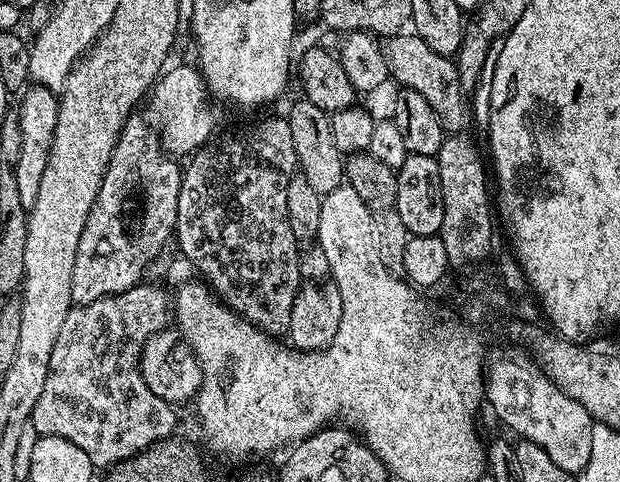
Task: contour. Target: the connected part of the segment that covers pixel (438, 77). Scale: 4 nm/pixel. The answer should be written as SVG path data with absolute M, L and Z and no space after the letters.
M403 31L392 36L386 42L383 54L387 60L387 72L396 81L396 86L417 91L429 102L429 107L437 111L441 119L444 134L459 135L471 121L471 113L467 110L468 90L464 89L459 74L459 66L445 55L437 55L425 44L425 39L415 36L414 32Z

